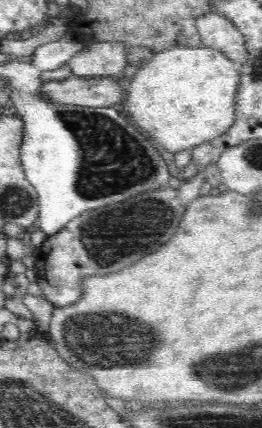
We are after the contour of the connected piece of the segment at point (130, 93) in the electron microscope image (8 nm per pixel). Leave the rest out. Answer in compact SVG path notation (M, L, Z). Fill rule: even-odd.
M174 46L153 55L131 78L123 101L124 109L137 123L136 127L153 137L159 146L173 153L190 151L223 135L235 123L235 93L240 80L237 63L229 61L221 51L203 46Z

